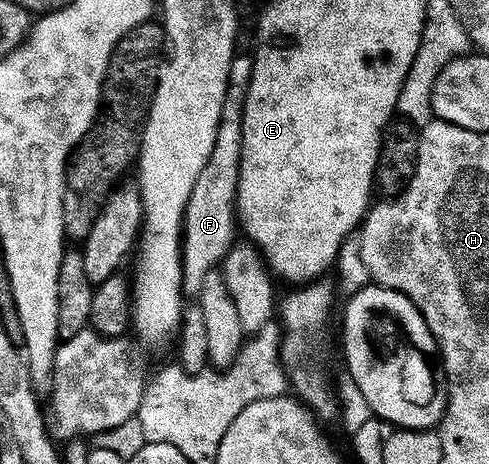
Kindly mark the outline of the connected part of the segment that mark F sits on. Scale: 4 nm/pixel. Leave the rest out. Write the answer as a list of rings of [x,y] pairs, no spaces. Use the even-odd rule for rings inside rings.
[[[236,56],[230,62],[226,99],[222,105],[214,147],[192,188],[192,196],[188,196],[182,217],[182,288],[190,296],[197,295],[202,289],[203,276],[221,263],[236,242],[234,230],[236,234],[238,173],[242,159],[242,109],[253,67],[249,57]]]

